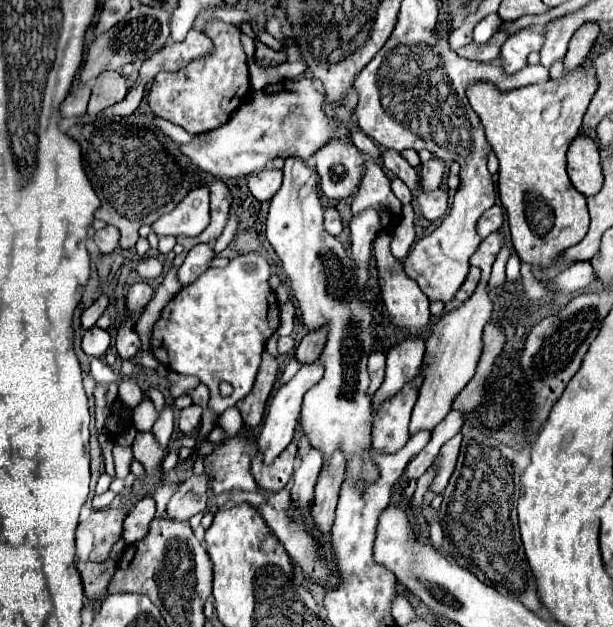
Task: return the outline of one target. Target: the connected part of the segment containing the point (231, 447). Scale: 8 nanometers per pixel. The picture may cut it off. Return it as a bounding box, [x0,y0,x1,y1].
[205,437,261,495]

